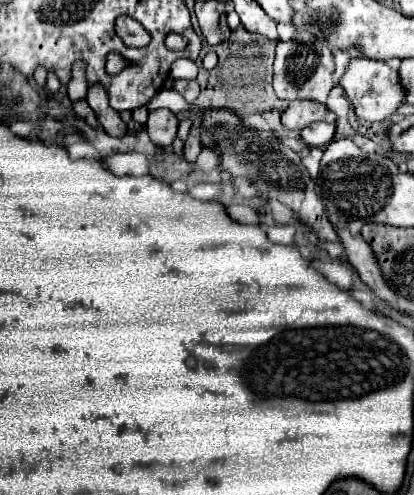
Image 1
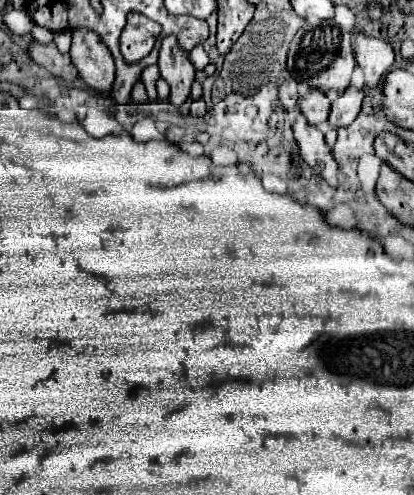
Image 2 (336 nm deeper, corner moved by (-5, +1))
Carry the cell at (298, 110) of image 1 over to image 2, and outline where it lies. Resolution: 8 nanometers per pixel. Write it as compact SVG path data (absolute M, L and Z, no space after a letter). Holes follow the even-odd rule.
M311 89L305 97L299 99L299 109L303 111L303 115L311 125L317 125L321 121L327 121L331 103L319 89Z

